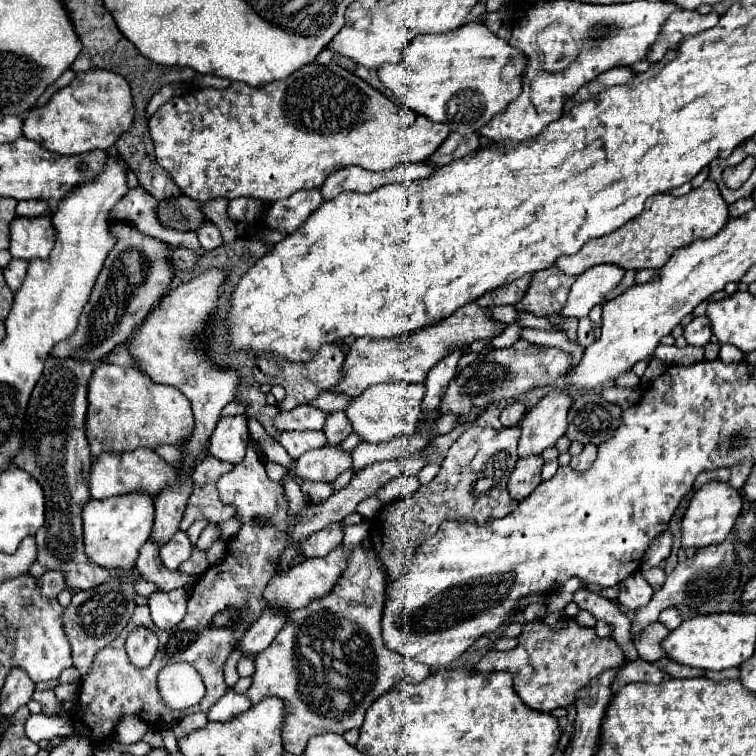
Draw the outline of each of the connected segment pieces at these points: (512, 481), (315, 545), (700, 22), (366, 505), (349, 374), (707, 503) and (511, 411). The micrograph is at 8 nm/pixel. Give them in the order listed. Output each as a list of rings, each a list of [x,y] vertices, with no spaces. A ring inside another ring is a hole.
[[[539,455],[517,461],[517,465],[509,477],[509,483],[507,483],[507,489],[513,499],[525,499],[529,493],[533,493],[537,489],[537,485],[541,483],[543,463],[545,461]]]
[[[331,523],[321,531],[309,535],[309,539],[305,539],[305,543],[299,545],[299,549],[305,557],[323,557],[331,549],[335,549],[341,543],[341,539],[343,539],[341,523]]]
[[[677,11],[677,15],[669,15],[669,19],[665,21],[665,27],[661,27],[661,35],[657,37],[657,43],[653,43],[645,59],[651,63],[657,63],[683,37],[707,31],[715,27],[717,21],[719,21],[719,15],[715,11],[709,15],[701,15],[697,11]]]
[[[367,497],[361,505],[357,505],[357,513],[361,513],[365,519],[373,519],[377,515],[377,511],[381,509],[381,501],[377,497]]]
[[[467,303],[461,311],[453,313],[449,319],[441,323],[415,331],[413,335],[403,335],[397,339],[369,339],[359,337],[351,345],[345,363],[343,363],[343,381],[337,387],[331,387],[333,393],[343,393],[347,397],[361,395],[369,385],[377,383],[393,383],[393,381],[407,381],[407,383],[423,383],[429,369],[447,357],[451,351],[465,347],[479,339],[493,339],[503,331],[503,323],[495,321],[485,309],[477,303]]]
[[[723,481],[705,483],[699,491],[695,491],[695,495],[687,507],[687,513],[683,517],[683,537],[681,537],[683,549],[689,549],[689,547],[701,549],[701,547],[707,547],[713,543],[721,543],[733,529],[741,507],[743,507],[743,499],[735,487],[731,487],[729,483],[723,483]]]
[[[511,403],[511,405],[507,405],[503,411],[501,411],[501,423],[503,423],[503,427],[513,427],[513,425],[517,425],[521,419],[523,419],[523,415],[525,415],[525,405],[523,403]]]

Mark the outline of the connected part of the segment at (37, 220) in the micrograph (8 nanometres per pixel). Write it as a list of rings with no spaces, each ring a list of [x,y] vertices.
[[[49,215],[21,219],[15,217],[9,227],[9,253],[19,259],[45,259],[55,245],[55,229]]]

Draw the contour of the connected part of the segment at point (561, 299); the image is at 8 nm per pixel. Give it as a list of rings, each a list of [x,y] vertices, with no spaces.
[[[557,267],[537,271],[525,297],[515,305],[515,309],[535,313],[537,317],[547,317],[553,325],[559,325],[571,341],[577,341],[577,319],[563,319],[559,315],[573,281],[575,275],[565,275]]]

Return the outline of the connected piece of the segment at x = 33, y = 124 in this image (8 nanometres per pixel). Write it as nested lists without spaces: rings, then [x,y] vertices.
[[[93,69],[79,73],[67,87],[59,89],[51,101],[39,109],[31,109],[23,119],[23,137],[39,143],[47,151],[59,155],[77,155],[93,149],[111,149],[133,121],[129,83],[111,71]]]

